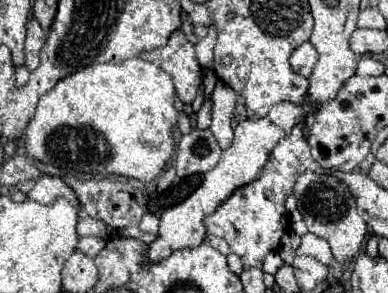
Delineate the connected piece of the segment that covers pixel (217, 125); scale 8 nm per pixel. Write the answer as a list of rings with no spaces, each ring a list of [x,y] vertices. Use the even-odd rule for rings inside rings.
[[[218,83],[210,95],[210,101],[212,101],[210,131],[218,139],[218,145],[222,149],[228,149],[232,145],[232,139],[234,139],[230,123],[232,123],[232,113],[236,107],[236,93],[226,83]]]

